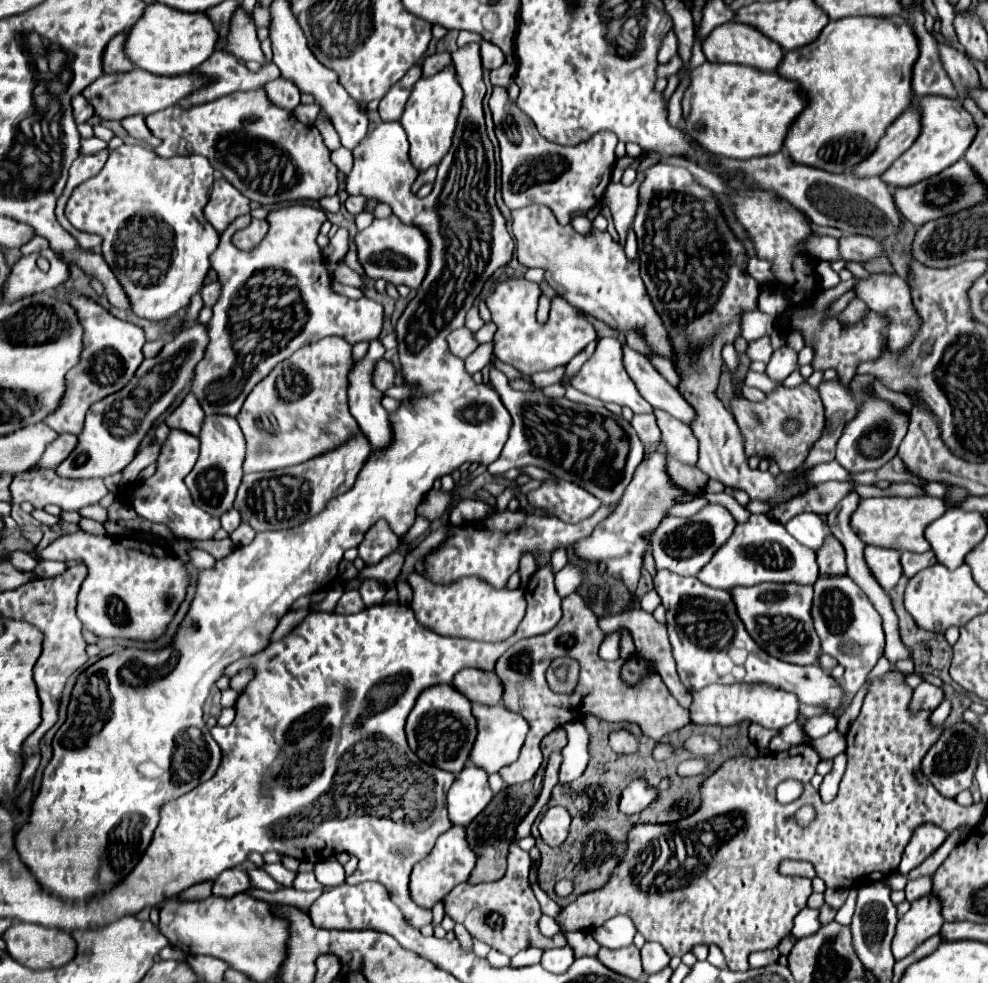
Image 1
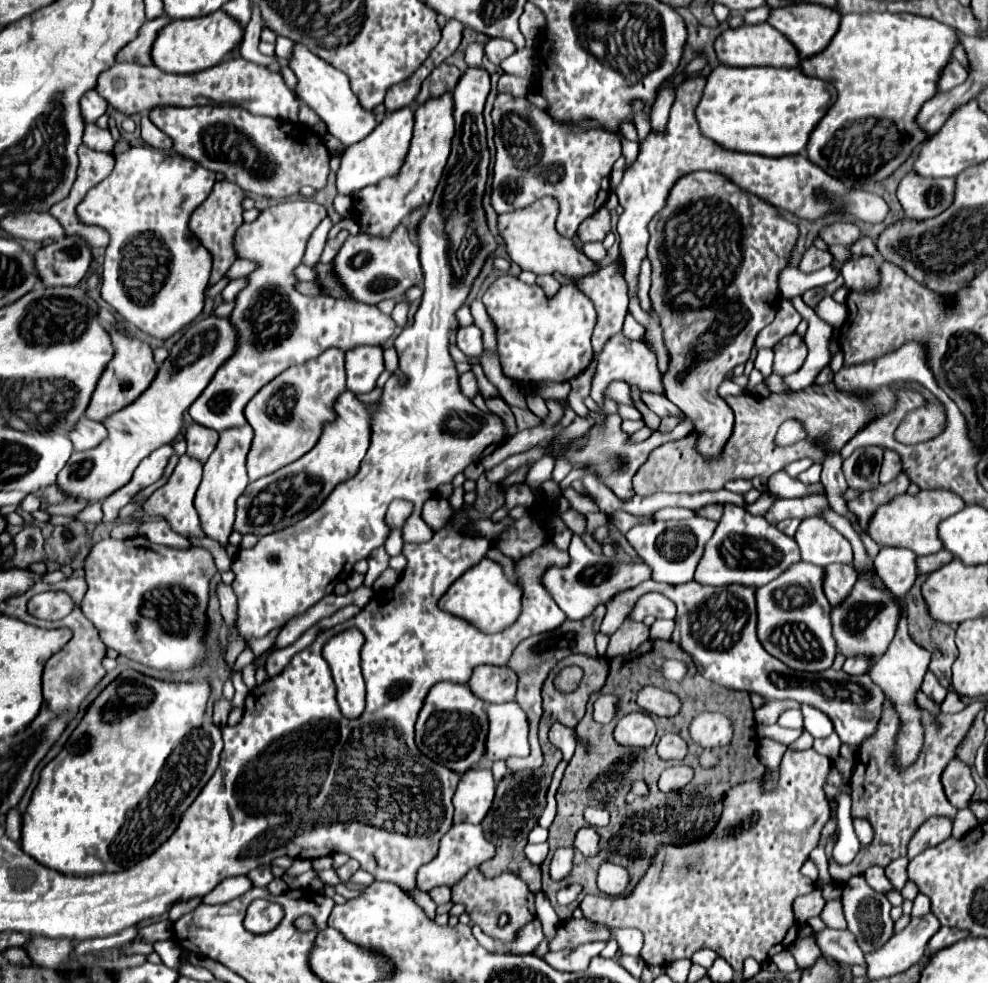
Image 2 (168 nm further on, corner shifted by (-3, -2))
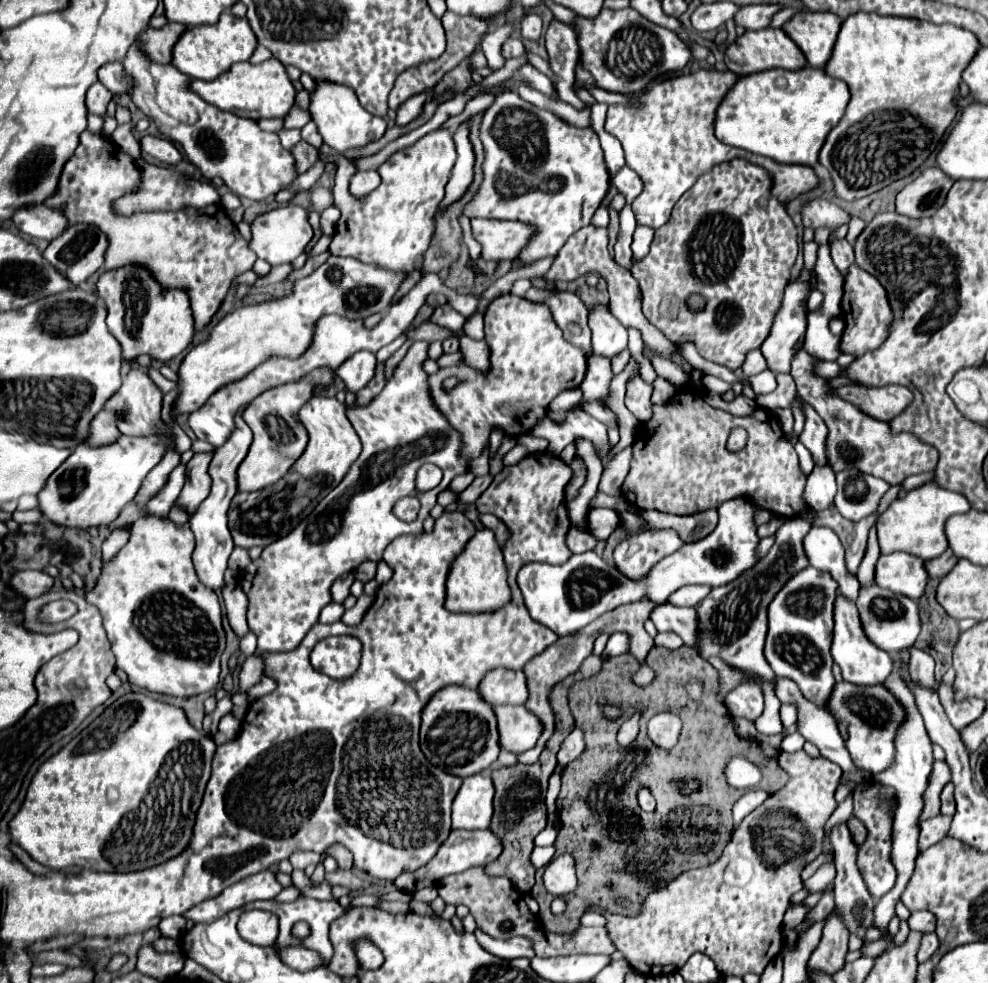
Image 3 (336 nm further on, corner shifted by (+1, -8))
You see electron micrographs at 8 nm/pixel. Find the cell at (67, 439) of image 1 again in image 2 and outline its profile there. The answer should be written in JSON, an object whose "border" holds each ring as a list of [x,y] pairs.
{"border":[[[80,418],[80,422],[76,422],[74,430],[68,432],[68,438],[74,444],[74,450],[88,450],[98,446],[104,438],[106,438],[106,428],[100,422],[88,420],[88,418]]]}

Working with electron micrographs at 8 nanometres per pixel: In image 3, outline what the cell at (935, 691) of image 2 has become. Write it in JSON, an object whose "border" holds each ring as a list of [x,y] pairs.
{"border":[[[910,648],[910,676],[914,682],[918,682],[922,686],[936,688],[932,656],[928,656],[924,650]]]}

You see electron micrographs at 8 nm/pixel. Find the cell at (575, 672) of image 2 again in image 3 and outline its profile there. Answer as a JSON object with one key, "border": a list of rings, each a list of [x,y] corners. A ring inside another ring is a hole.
{"border":[[[654,646],[648,652],[646,664],[656,670],[652,688],[632,686],[630,676],[640,666],[632,654],[604,658],[602,670],[596,676],[580,680],[570,688],[570,710],[576,726],[584,730],[586,750],[562,772],[562,790],[556,802],[562,828],[556,850],[570,850],[574,856],[578,886],[564,896],[568,906],[562,916],[554,916],[550,912],[554,896],[542,884],[544,872],[536,872],[536,884],[530,894],[540,904],[540,922],[548,932],[576,932],[580,928],[580,918],[592,906],[614,914],[618,912],[614,900],[620,896],[628,896],[632,902],[624,912],[628,916],[638,916],[644,896],[656,886],[664,886],[668,880],[680,876],[680,872],[714,864],[734,832],[732,804],[740,798],[740,790],[730,788],[722,774],[722,766],[726,766],[730,756],[740,754],[758,764],[764,772],[760,786],[766,792],[768,788],[778,790],[788,782],[788,774],[774,758],[764,758],[758,744],[734,736],[732,724],[722,722],[722,704],[716,700],[718,672],[702,660],[694,648],[682,646],[678,650],[668,650]],[[690,678],[698,678],[704,684],[704,698],[700,704],[686,696],[684,684]],[[604,704],[616,704],[622,708],[622,716],[616,720],[606,718],[600,708]],[[632,710],[642,712],[642,730],[630,748],[622,748],[616,742],[616,732]],[[656,712],[678,714],[684,722],[680,740],[670,750],[658,748],[646,734],[646,724]],[[676,770],[686,770],[686,776],[692,776],[694,770],[702,782],[700,790],[690,796],[676,794],[672,788]],[[640,788],[652,792],[658,802],[656,812],[644,812],[638,806]]]}

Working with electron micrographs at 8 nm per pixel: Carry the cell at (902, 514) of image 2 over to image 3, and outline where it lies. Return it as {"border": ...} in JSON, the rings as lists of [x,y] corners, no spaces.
{"border":[[[928,482],[920,488],[910,490],[904,498],[896,498],[878,518],[878,542],[882,554],[888,552],[908,552],[912,556],[920,556],[922,560],[930,560],[940,556],[948,548],[944,524],[952,514],[968,512],[970,504],[966,496],[956,494],[952,490],[940,488],[936,482]]]}

